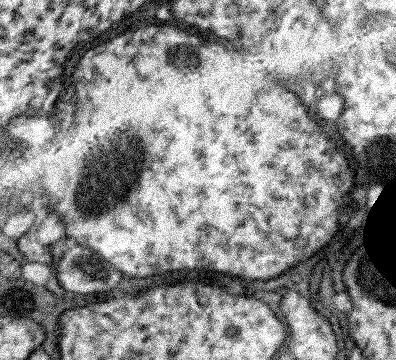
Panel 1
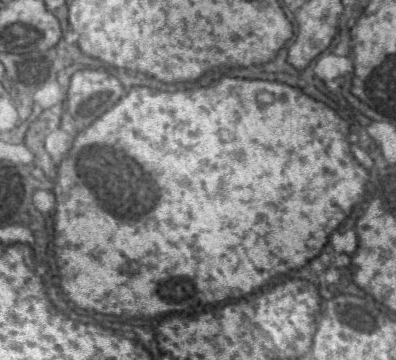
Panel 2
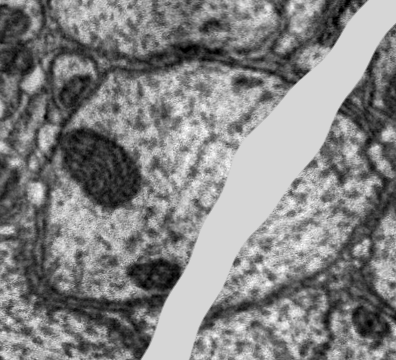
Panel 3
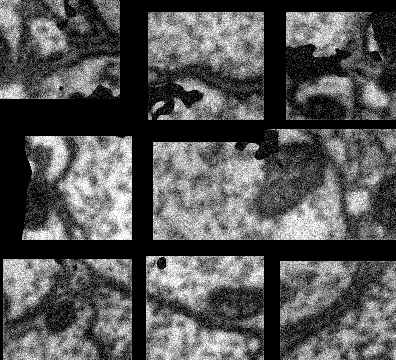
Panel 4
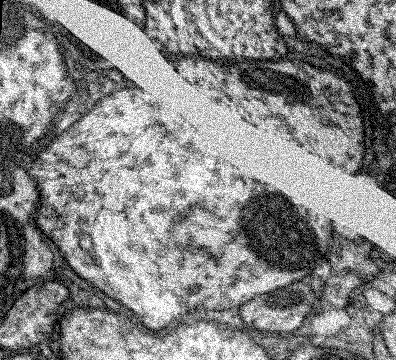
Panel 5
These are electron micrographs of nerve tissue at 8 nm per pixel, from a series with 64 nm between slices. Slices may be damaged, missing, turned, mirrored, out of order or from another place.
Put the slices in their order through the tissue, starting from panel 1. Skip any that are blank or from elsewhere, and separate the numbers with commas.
1, 2, 3, 4, 5

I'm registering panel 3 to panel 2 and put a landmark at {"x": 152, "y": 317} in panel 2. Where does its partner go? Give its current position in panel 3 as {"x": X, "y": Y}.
{"x": 133, "y": 305}

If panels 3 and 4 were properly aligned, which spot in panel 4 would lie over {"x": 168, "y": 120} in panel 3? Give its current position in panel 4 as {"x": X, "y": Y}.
{"x": 212, "y": 154}

